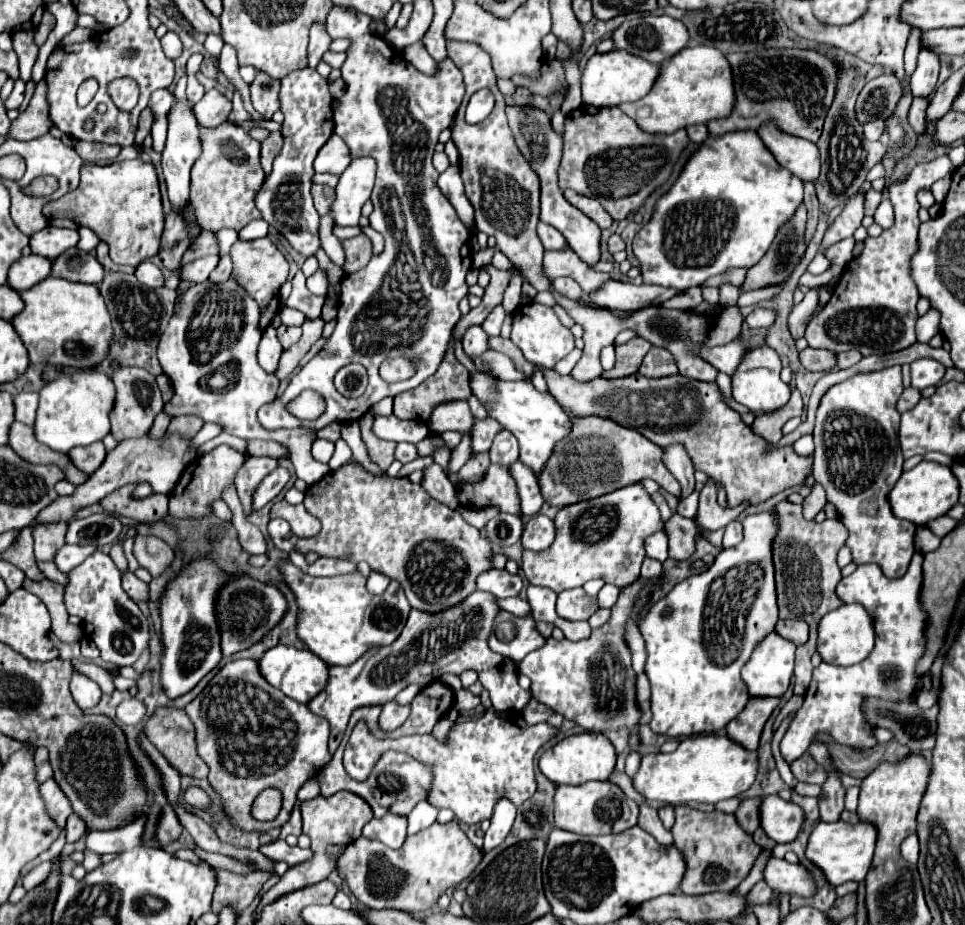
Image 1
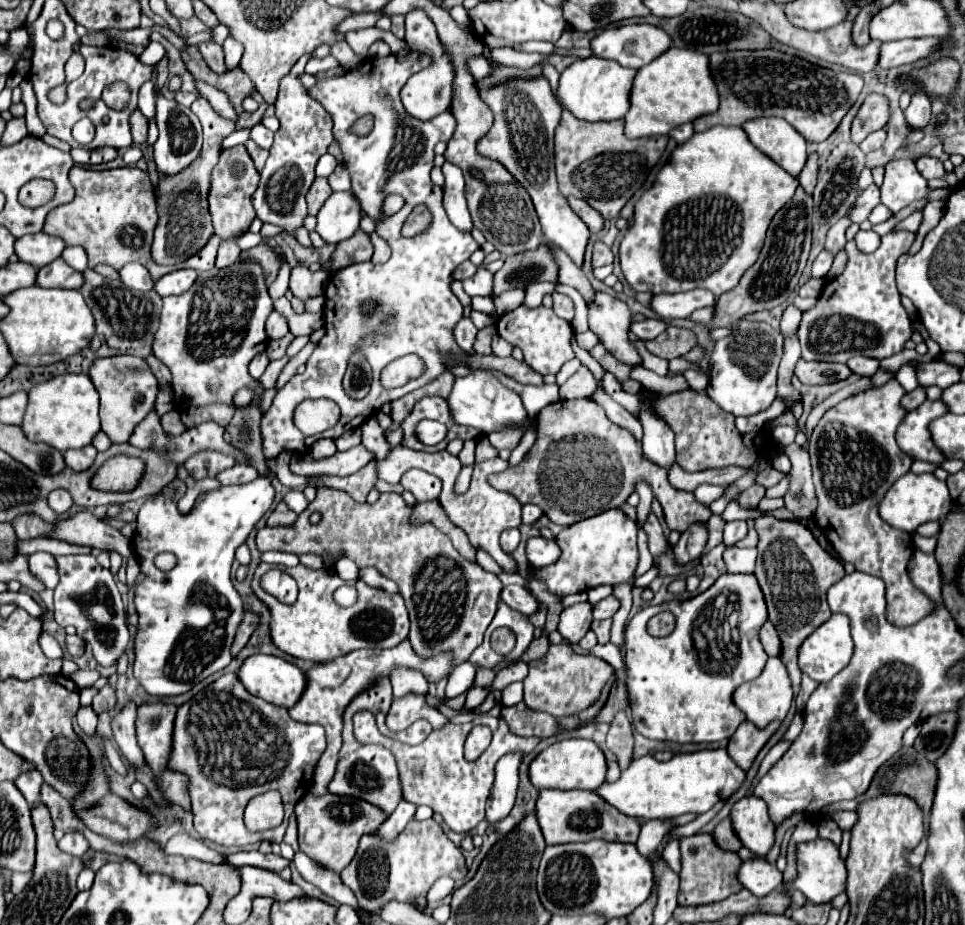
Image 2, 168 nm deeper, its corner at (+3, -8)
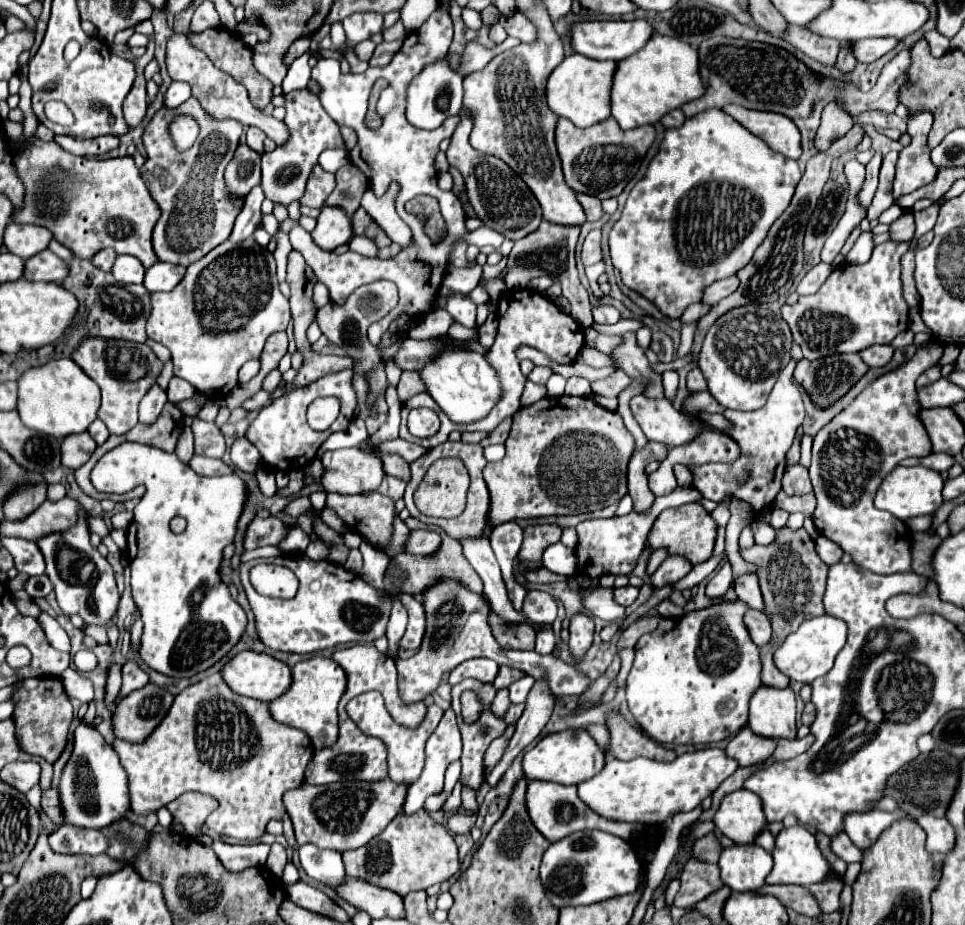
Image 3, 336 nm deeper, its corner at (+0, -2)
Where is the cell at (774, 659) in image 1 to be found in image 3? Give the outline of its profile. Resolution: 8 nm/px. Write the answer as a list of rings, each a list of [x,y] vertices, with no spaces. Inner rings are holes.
[[[760,687],[750,699],[748,727],[768,739],[796,739],[796,695],[792,689],[776,691],[772,687]]]

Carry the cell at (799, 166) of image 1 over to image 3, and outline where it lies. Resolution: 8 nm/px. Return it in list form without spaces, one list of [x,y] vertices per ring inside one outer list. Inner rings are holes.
[[[726,105],[722,109],[750,133],[768,143],[768,147],[772,147],[774,151],[790,159],[798,159],[802,155],[800,131],[792,119],[768,111],[752,111],[740,105]]]

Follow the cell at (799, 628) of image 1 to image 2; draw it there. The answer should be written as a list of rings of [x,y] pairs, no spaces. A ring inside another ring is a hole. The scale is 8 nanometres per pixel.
[[[767,621],[761,627],[761,643],[763,643],[767,655],[777,655],[777,657],[781,655],[783,643],[781,643],[781,639],[779,639],[779,635],[777,635],[777,631],[775,631],[775,627],[773,627],[771,621]]]

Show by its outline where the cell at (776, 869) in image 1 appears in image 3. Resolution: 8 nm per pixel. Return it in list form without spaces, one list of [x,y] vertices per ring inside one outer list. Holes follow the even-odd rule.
[[[756,843],[732,845],[720,851],[720,879],[732,891],[756,891],[772,871],[772,857]]]

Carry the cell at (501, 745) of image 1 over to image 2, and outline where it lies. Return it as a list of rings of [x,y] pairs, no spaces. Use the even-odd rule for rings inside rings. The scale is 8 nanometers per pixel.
[[[359,711],[353,717],[353,727],[355,727],[355,739],[359,743],[363,743],[363,745],[367,745],[367,743],[383,745],[397,757],[405,801],[409,801],[413,805],[427,805],[435,813],[441,813],[443,821],[455,833],[469,833],[471,829],[475,829],[483,821],[485,803],[489,799],[489,793],[491,793],[493,781],[495,781],[495,765],[497,765],[497,761],[507,753],[521,753],[525,757],[539,743],[539,737],[513,735],[503,717],[491,717],[491,715],[477,715],[471,723],[465,723],[465,725],[449,723],[439,731],[431,731],[431,735],[423,743],[419,743],[415,747],[403,745],[403,743],[393,741],[389,737],[383,737],[379,733],[377,725],[375,725],[375,717],[369,711]],[[475,725],[491,727],[493,741],[491,741],[491,745],[487,747],[487,751],[479,759],[467,761],[463,757],[463,743],[465,743],[467,733]]]

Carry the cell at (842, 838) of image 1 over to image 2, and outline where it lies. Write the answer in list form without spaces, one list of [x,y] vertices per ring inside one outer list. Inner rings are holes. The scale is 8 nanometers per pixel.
[[[815,839],[801,843],[797,847],[797,879],[791,883],[791,889],[799,889],[813,903],[829,903],[833,897],[845,891],[847,869],[839,853],[839,847],[829,839]]]

